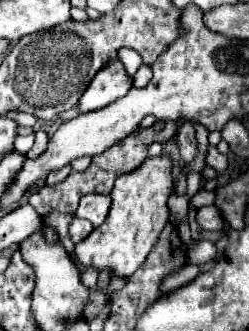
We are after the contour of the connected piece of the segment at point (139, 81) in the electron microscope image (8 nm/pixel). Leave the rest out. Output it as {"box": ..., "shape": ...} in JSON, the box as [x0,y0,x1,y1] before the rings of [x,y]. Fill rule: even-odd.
{"box":[133,67,152,88],"shape":[[[140,67],[134,76],[133,86],[135,88],[143,88],[145,87],[152,78],[152,71],[150,71],[150,67]]]}

